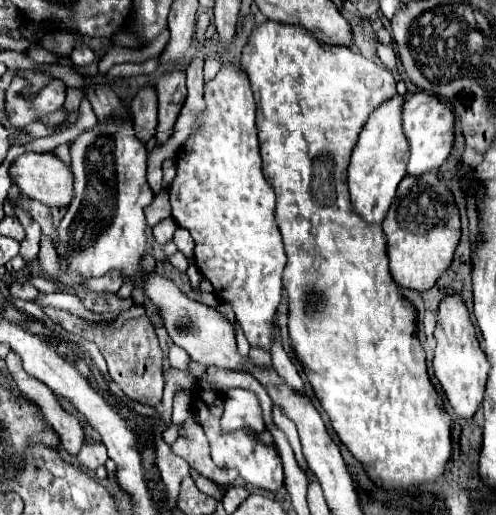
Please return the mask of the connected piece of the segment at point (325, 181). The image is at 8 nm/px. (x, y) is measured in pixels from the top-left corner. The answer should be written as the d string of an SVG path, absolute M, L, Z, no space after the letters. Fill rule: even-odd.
M265 21L257 31L253 31L253 35L249 37L249 41L243 49L241 65L243 65L245 73L249 75L249 81L251 81L253 93L255 93L255 101L257 101L257 129L259 129L259 145L261 145L265 179L273 185L275 195L277 195L275 221L277 221L277 227L283 235L283 245L285 245L285 253L287 253L287 265L283 271L283 287L289 295L289 323L287 323L287 327L289 327L289 337L291 337L295 355L297 355L299 363L303 365L303 371L305 371L317 399L321 401L321 407L329 415L331 425L337 431L339 439L347 445L347 449L353 453L353 457L365 467L365 471L371 477L391 481L401 487L437 481L445 473L447 461L451 457L451 433L449 433L451 417L445 413L443 401L429 379L427 365L425 365L425 351L423 351L419 339L415 337L417 311L401 295L397 283L389 275L389 263L387 263L387 253L385 253L385 233L383 233L381 225L367 225L351 209L351 199L349 199L349 191L347 191L347 165L349 165L351 151L357 143L357 135L363 129L369 113L373 109L377 109L377 105L381 105L383 101L391 99L397 93L395 79L387 69L375 65L373 61L365 59L363 55L353 53L351 49L331 47L331 45L323 47L323 43L319 43L309 31L295 27L295 25L275 23L275 21Z

